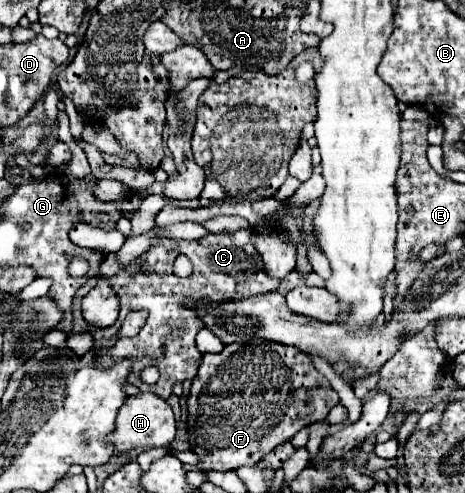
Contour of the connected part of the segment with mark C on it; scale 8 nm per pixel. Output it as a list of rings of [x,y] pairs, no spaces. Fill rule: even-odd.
[[[239,229],[233,233],[225,231],[225,233],[217,233],[217,235],[207,233],[199,241],[155,239],[151,249],[147,253],[139,255],[129,265],[119,265],[117,253],[107,253],[107,259],[103,259],[101,275],[107,277],[113,283],[115,291],[119,293],[121,313],[119,313],[117,323],[111,325],[109,329],[95,329],[83,321],[81,299],[95,287],[95,279],[89,279],[83,287],[79,287],[79,291],[75,293],[75,299],[73,299],[73,305],[71,305],[73,329],[71,329],[71,333],[83,331],[83,333],[93,335],[93,341],[95,341],[93,351],[95,351],[95,359],[99,359],[99,363],[115,363],[115,359],[131,359],[133,365],[131,365],[131,375],[127,377],[127,381],[131,385],[139,387],[139,391],[155,393],[161,399],[167,399],[171,395],[173,383],[193,379],[197,375],[197,369],[199,369],[199,363],[203,357],[199,353],[199,349],[195,347],[195,335],[203,329],[203,323],[195,309],[179,307],[179,303],[183,299],[195,299],[195,301],[209,299],[209,303],[223,303],[223,299],[245,299],[251,295],[275,291],[279,287],[279,281],[271,279],[263,271],[261,257],[251,241],[249,229]],[[181,253],[193,263],[193,275],[187,279],[175,277],[171,271],[173,261]],[[139,307],[149,309],[149,321],[145,323],[145,327],[139,331],[137,337],[131,337],[131,339],[121,337],[121,339],[117,339],[117,345],[113,349],[105,349],[103,345],[99,345],[99,341],[107,341],[113,335],[117,335],[125,315]],[[147,365],[155,365],[161,371],[161,377],[155,385],[147,385],[139,379],[139,373]]]

